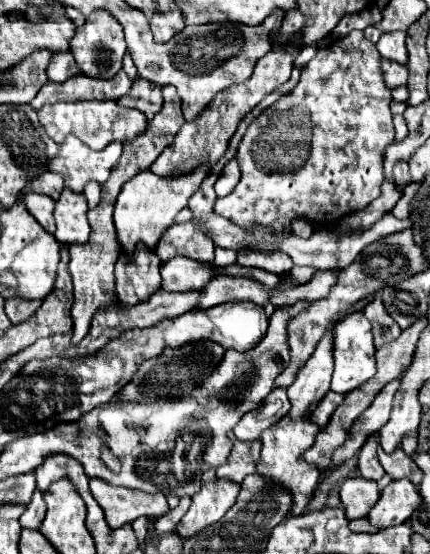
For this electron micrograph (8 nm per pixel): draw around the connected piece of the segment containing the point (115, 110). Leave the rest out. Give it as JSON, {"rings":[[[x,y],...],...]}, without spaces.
{"rings":[[[77,101],[77,103],[49,103],[39,111],[39,121],[55,143],[63,143],[67,135],[79,137],[87,147],[101,151],[111,141],[133,141],[147,127],[147,117],[137,109],[127,109],[115,101]]]}

